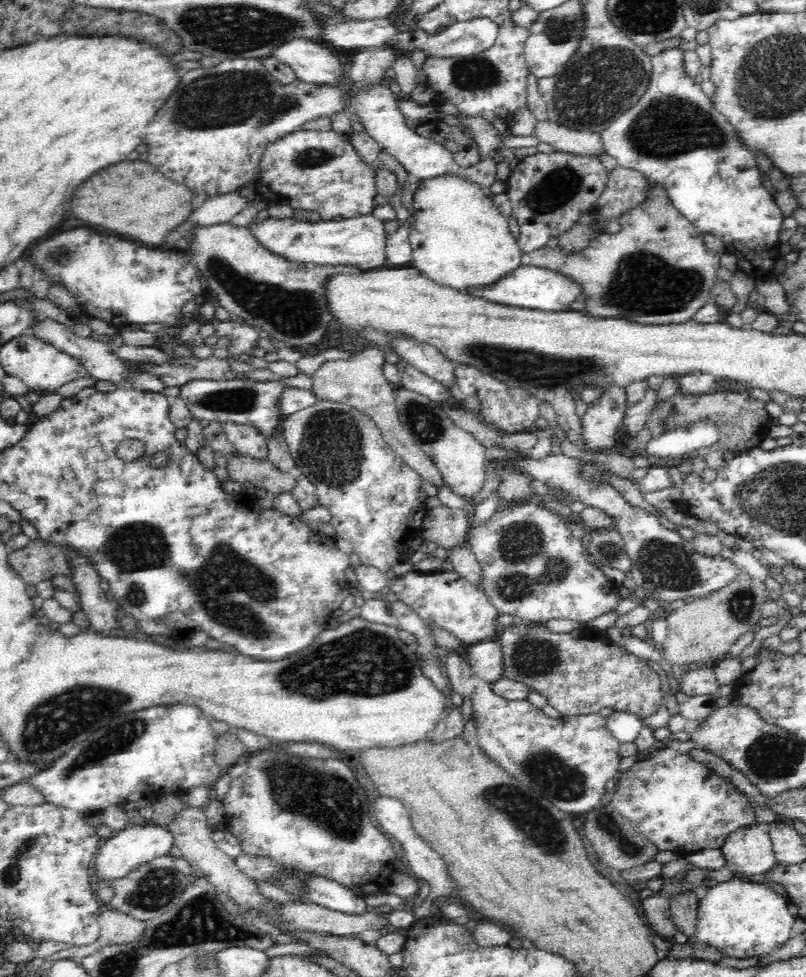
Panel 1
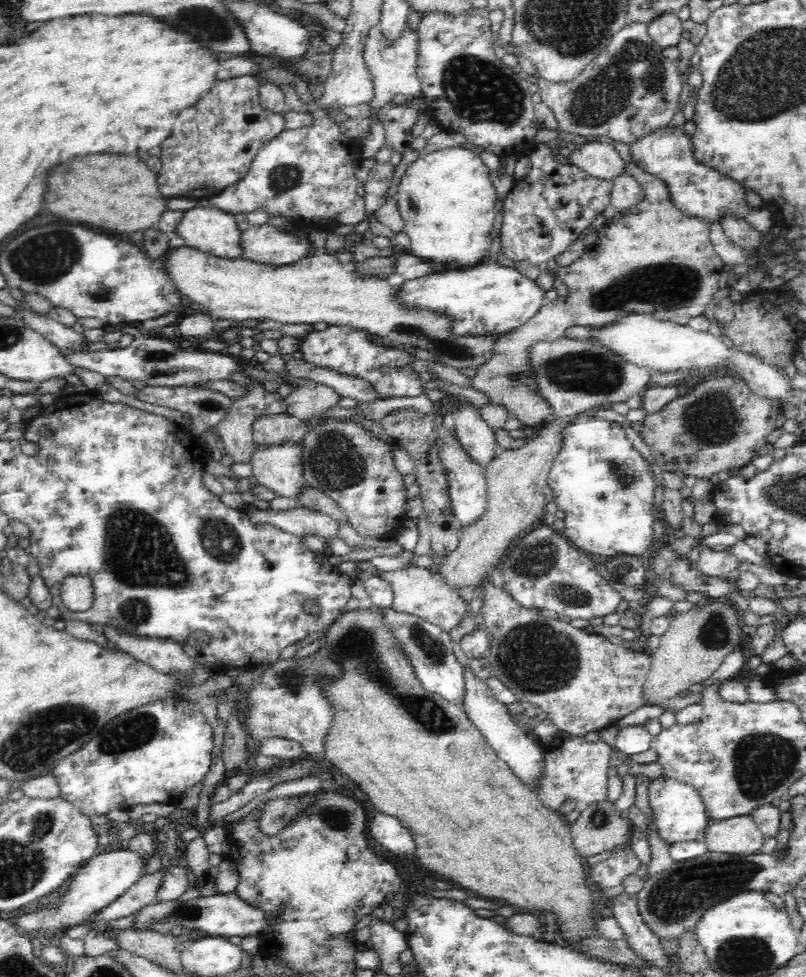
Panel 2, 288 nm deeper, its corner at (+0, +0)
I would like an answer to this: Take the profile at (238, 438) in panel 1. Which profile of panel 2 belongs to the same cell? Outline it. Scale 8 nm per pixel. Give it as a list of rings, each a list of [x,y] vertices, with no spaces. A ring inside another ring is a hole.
[[[254,444],[250,466],[252,466],[254,476],[256,476],[256,482],[260,486],[270,488],[280,498],[290,498],[292,504],[294,504],[294,498],[296,498],[298,490],[306,484],[306,480],[302,476],[302,446],[300,444],[296,444],[296,446],[292,446],[292,444],[286,444],[286,446]]]

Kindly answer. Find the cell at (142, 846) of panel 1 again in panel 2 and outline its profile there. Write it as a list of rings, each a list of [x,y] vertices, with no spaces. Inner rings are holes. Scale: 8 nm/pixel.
[[[116,846],[110,850],[100,850],[94,858],[88,860],[86,866],[82,866],[74,878],[74,882],[70,884],[66,896],[60,896],[58,906],[52,908],[50,912],[46,910],[38,910],[38,912],[28,912],[22,918],[16,920],[16,930],[22,934],[30,932],[44,932],[44,930],[58,930],[64,928],[68,930],[70,926],[80,926],[84,922],[88,922],[92,918],[94,912],[102,910],[104,906],[108,906],[110,902],[114,902],[118,896],[126,894],[142,876],[144,876],[144,868],[148,866],[148,862],[154,860],[154,854],[148,852],[140,852],[140,850],[132,850],[126,846]]]

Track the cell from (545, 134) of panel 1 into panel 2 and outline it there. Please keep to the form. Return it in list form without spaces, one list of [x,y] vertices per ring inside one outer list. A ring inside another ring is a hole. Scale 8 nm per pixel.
[[[580,140],[580,146],[574,148],[570,154],[570,164],[586,170],[596,178],[610,180],[626,170],[624,160],[618,156],[608,140]]]

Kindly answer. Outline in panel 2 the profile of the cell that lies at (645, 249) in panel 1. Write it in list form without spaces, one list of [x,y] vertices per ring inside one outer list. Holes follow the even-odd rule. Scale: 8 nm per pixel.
[[[632,162],[626,166],[626,172],[632,174],[640,182],[642,198],[632,208],[628,208],[624,212],[616,212],[614,218],[602,230],[598,230],[598,234],[600,234],[598,242],[592,248],[586,248],[576,262],[562,266],[558,270],[560,280],[568,288],[568,298],[566,300],[558,298],[554,302],[544,304],[542,312],[536,314],[530,322],[508,332],[508,336],[502,338],[496,346],[500,350],[500,356],[496,356],[492,362],[488,362],[484,368],[480,368],[478,374],[474,376],[474,390],[488,394],[492,404],[500,404],[500,406],[508,408],[510,416],[518,418],[520,424],[536,426],[536,424],[544,424],[548,420],[548,406],[538,398],[534,386],[526,374],[524,352],[526,352],[528,342],[542,340],[542,338],[544,340],[558,338],[560,334],[564,334],[564,330],[568,330],[570,324],[586,326],[592,330],[606,330],[608,326],[618,326],[618,320],[622,322],[622,318],[626,318],[630,314],[646,314],[646,316],[652,316],[660,322],[688,326],[690,320],[704,314],[706,306],[712,302],[712,296],[716,296],[722,290],[718,284],[718,278],[720,278],[720,272],[726,268],[726,264],[722,262],[722,258],[714,252],[714,246],[710,244],[710,238],[708,238],[710,226],[696,222],[692,218],[680,216],[670,206],[670,202],[666,198],[666,184],[656,174],[650,174],[648,170],[642,170],[638,164],[632,164]]]

